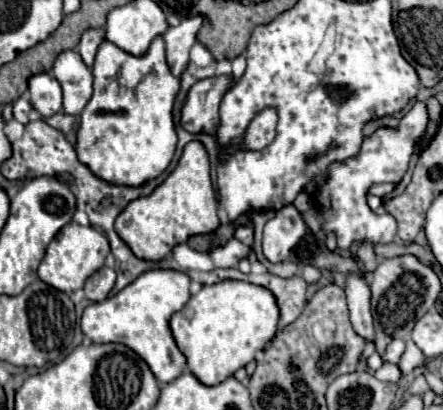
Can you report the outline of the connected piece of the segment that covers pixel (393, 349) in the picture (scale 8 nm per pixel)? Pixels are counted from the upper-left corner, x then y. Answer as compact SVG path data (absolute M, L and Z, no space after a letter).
M393 340L393 342L387 346L387 352L385 352L383 360L387 360L387 362L399 362L403 350L405 350L405 342L403 342L403 340Z

